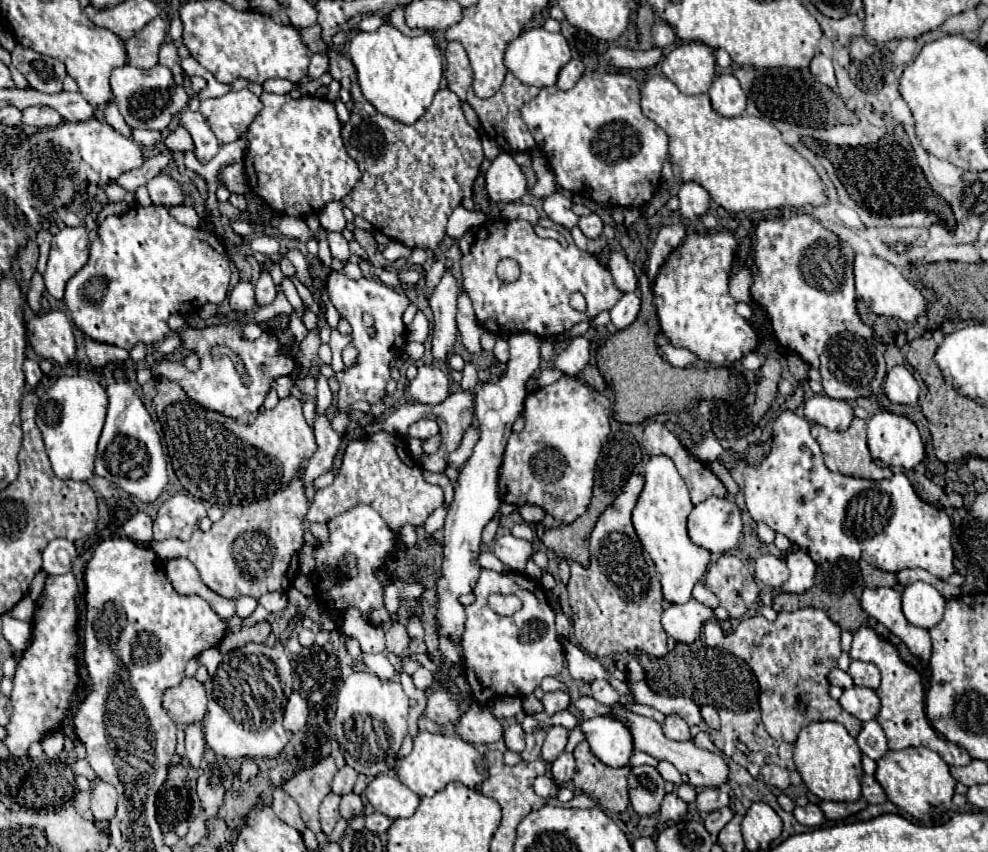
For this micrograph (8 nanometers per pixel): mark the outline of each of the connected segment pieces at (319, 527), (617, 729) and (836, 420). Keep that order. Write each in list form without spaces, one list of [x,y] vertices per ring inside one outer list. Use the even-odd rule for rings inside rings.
[[[307,522],[309,530],[313,532],[313,536],[315,536],[315,544],[319,544],[319,542],[325,542],[327,540],[327,534],[329,534],[329,530],[327,530],[326,523],[313,523]]]
[[[595,716],[579,724],[591,752],[607,766],[621,768],[629,764],[633,752],[631,732],[611,716]]]
[[[825,394],[811,396],[803,406],[805,418],[829,430],[847,430],[853,420],[853,410],[845,400],[833,400]]]

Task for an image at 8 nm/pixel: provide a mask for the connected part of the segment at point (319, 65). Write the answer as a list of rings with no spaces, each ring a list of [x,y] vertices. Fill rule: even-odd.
[[[313,54],[313,58],[311,58],[311,64],[309,64],[309,78],[319,78],[321,74],[325,74],[327,72],[327,58],[323,56],[323,54]]]

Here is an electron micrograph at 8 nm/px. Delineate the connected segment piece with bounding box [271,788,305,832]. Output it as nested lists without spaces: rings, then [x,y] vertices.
[[[275,788],[275,792],[273,792],[273,806],[271,808],[283,822],[293,826],[297,832],[305,830],[305,822],[299,816],[299,806],[285,790]]]

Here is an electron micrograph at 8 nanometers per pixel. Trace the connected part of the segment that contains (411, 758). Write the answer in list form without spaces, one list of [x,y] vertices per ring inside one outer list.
[[[419,732],[413,740],[411,754],[405,756],[397,766],[397,778],[419,798],[425,798],[443,790],[451,780],[461,782],[467,788],[477,788],[485,778],[485,762],[479,750],[473,744],[463,742],[459,736]]]

